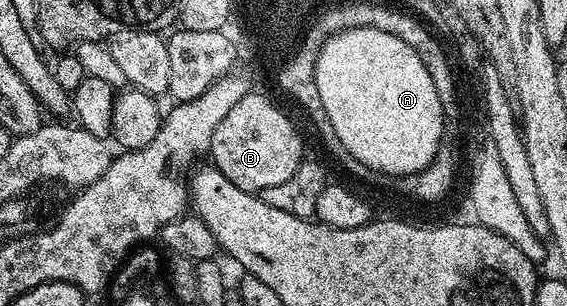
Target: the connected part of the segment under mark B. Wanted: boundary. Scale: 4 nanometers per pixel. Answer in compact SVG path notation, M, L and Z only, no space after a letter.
M250 90L231 111L227 118L219 122L211 138L208 155L213 156L212 167L218 168L239 190L264 194L269 188L283 186L301 169L301 161L306 155L305 144L297 133L297 128L257 90Z

